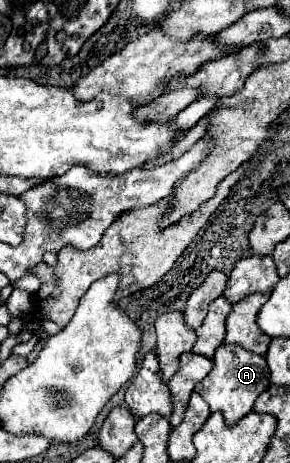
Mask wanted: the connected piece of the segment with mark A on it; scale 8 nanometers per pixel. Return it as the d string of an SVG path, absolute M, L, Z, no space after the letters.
M221 345L213 357L213 363L211 373L197 383L195 391L205 397L211 411L221 411L227 425L233 425L253 411L255 399L269 387L269 367L263 355L251 353L241 345Z

